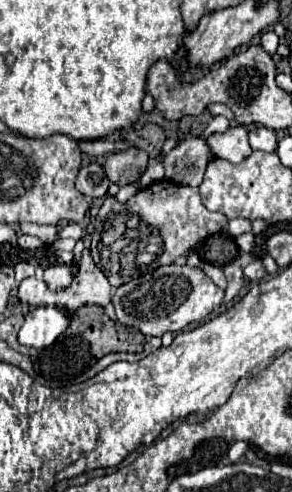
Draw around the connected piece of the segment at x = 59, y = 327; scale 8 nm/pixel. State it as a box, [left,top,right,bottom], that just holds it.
[18,307,68,347]

